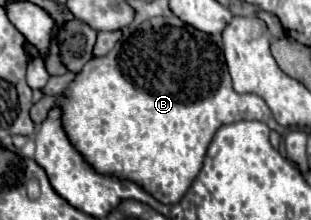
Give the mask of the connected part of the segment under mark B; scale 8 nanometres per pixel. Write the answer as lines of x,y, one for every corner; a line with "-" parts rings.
176,16
152,18
142,22
134,32
124,32
124,38
106,56
90,60
86,68
76,74
64,98
44,96
34,104
30,110
32,120
42,122
54,104
62,106
62,122
70,142
98,172
128,178
162,204
178,204
178,200
182,200
194,176
202,170
206,148
220,126
238,120
268,122
272,116
260,96
234,92
224,60
222,38
204,34

